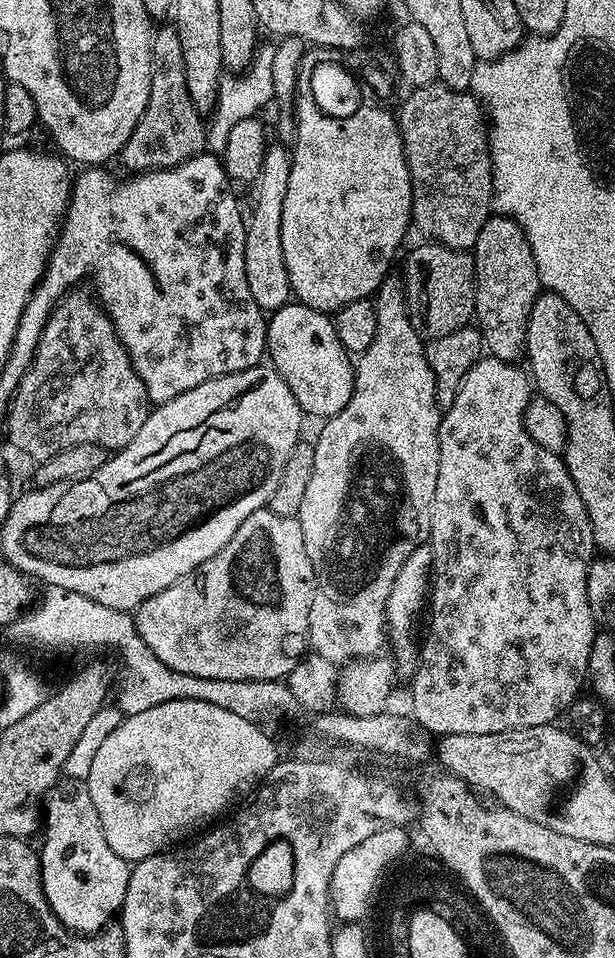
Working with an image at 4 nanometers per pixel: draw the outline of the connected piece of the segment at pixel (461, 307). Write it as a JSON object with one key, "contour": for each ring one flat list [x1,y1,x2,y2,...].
{"contour":[[420,242,404,260,404,301,408,303,408,317,425,341,442,338,442,334,454,334,454,330,467,328,476,315,476,258,471,251,451,248,435,242]]}

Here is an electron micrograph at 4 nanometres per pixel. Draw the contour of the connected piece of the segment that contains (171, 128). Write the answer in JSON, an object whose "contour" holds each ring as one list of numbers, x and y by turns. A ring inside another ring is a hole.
{"contour":[[164,22,152,33,150,42,150,98,134,134,122,146,118,157,121,169,129,173,153,172,156,168,173,168,200,155,206,148,206,120,196,109,186,90,186,61,182,41,175,23]]}

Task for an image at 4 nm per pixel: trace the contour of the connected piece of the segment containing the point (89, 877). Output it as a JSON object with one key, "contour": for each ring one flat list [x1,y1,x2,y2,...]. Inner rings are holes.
{"contour":[[61,778,48,791,42,804,43,832,44,845,39,845,38,855,50,910,72,932,91,934,107,928,124,905,132,869,129,861,110,850,106,834,102,834,102,822,98,822,98,810,94,810,90,790,83,779],[66,792,70,792,70,798]]}

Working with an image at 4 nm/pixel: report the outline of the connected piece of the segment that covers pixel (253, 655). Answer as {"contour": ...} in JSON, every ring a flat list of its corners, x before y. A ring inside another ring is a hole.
{"contour":[[265,506,254,514,250,514,250,518,246,518,246,522,242,522,242,526,238,526,238,534,234,534,234,538,230,538,230,542,226,542,226,546,222,546,222,550,218,550,218,554,214,554,214,558,202,562,202,566,198,566,193,572,186,574,166,590,146,598,146,602,142,602,140,607,135,609,134,619,142,642,146,642,146,646,150,646,150,650,154,650,154,654,158,654,158,658,162,662,166,662,166,666,170,666,170,670,178,670,182,674,194,674,198,678,284,680,309,651,310,602,314,598,315,589,314,566,306,555,306,542,302,542,302,526,299,519,295,516,282,518,282,514,274,514]]}

